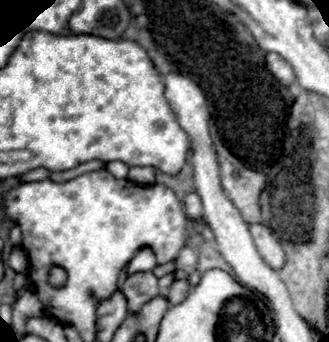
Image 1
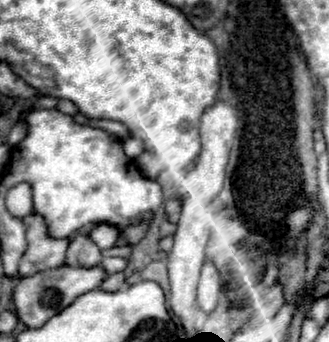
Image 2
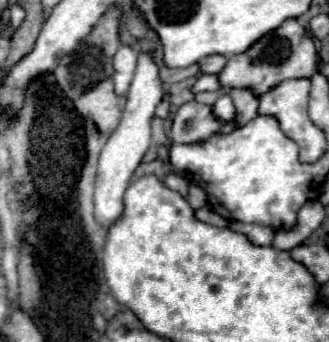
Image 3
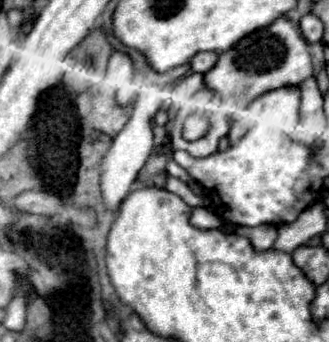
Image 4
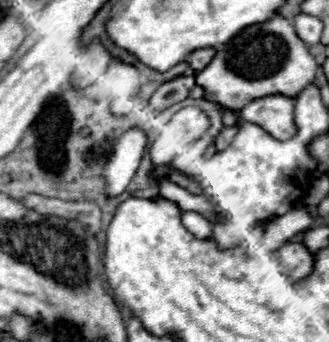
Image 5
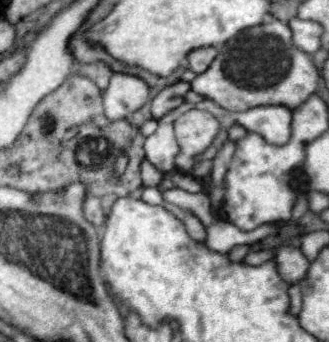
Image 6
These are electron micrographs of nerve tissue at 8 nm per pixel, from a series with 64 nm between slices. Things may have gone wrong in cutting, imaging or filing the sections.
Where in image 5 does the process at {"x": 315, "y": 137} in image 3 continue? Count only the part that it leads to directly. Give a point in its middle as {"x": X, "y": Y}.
{"x": 277, "y": 114}

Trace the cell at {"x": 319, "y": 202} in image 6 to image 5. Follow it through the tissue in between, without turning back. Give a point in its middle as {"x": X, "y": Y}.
{"x": 322, "y": 187}

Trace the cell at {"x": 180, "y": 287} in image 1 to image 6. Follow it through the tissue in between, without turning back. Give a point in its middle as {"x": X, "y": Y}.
{"x": 198, "y": 61}

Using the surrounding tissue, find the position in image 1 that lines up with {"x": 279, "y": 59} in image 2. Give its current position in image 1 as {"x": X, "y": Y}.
{"x": 198, "y": 16}

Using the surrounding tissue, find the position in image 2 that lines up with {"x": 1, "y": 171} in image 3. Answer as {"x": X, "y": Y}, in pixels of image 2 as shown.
{"x": 326, "y": 167}

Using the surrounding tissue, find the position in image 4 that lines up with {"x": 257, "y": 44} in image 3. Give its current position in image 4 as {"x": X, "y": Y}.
{"x": 252, "y": 42}

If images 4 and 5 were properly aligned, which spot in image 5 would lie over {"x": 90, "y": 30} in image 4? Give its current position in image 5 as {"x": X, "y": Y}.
{"x": 91, "y": 29}

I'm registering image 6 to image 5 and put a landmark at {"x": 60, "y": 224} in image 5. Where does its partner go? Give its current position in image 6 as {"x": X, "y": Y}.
{"x": 57, "y": 220}

